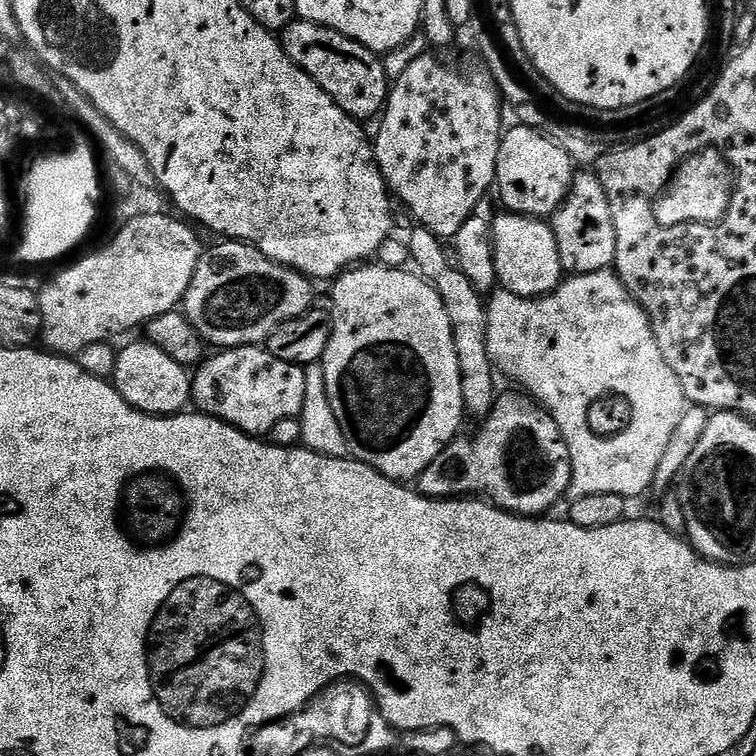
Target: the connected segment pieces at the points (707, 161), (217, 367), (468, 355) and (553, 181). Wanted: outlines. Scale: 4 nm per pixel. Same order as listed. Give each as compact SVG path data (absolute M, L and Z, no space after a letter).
M705 147L698 151L681 161L670 185L657 199L654 220L663 228L682 224L716 224L728 212L734 187L731 165L715 148Z
M255 344L225 348L215 354L195 369L196 377L190 380L191 403L203 415L223 420L253 438L267 437L267 432L274 431L283 420L295 421L299 417L304 399L301 365L284 362L268 352L267 347Z
M419 226L413 227L408 236L408 252L412 255L415 271L423 276L429 284L438 290L438 298L442 298L442 306L446 306L446 314L450 318L454 350L458 350L458 366L462 374L462 398L464 411L469 417L483 418L492 412L498 399L496 392L497 373L487 356L487 310L482 294L470 286L470 280L455 267L440 237L430 230Z
M523 126L512 128L500 137L498 150L498 166L496 167L495 191L500 191L500 200L507 211L529 218L548 218L556 212L568 196L574 175L574 163L566 154L561 144L557 144L551 136L544 135L539 128Z

